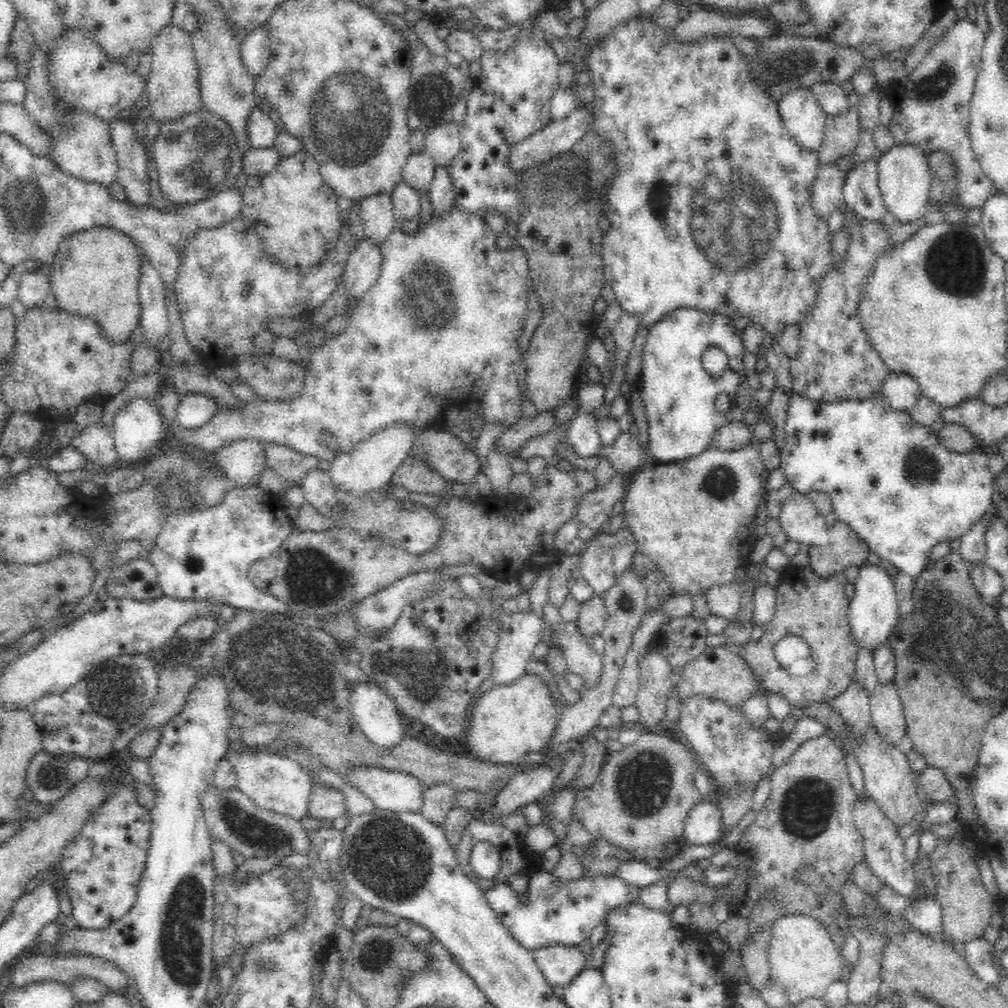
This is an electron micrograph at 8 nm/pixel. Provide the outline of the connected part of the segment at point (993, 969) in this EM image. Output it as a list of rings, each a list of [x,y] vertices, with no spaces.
[[[976,938],[968,944],[964,944],[964,958],[970,966],[970,970],[984,982],[990,982],[994,986],[1000,984],[1002,980],[1002,966],[998,962],[998,958],[990,958],[990,950],[992,950],[992,944],[984,938]]]

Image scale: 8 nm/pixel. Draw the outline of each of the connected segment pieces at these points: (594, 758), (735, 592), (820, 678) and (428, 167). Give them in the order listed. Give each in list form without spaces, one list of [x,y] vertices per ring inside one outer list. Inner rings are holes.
[[[586,734],[578,742],[578,750],[584,756],[584,766],[580,766],[580,770],[576,774],[576,780],[570,780],[564,788],[572,790],[576,794],[584,794],[588,788],[592,788],[600,780],[608,748],[602,742],[596,742],[592,734]]]
[[[726,584],[726,586],[712,586],[706,592],[706,602],[710,608],[710,614],[724,616],[726,620],[736,618],[742,602],[742,590],[738,584]]]
[[[790,564],[780,572],[780,582],[776,586],[776,612],[770,622],[762,624],[762,638],[752,638],[750,642],[734,648],[750,666],[752,674],[766,692],[780,694],[790,702],[790,706],[798,708],[810,708],[814,702],[832,700],[846,692],[854,680],[858,660],[858,644],[850,636],[850,600],[846,596],[846,584],[848,582],[844,574],[822,578],[810,566],[798,568]],[[782,636],[798,636],[810,644],[810,658],[814,660],[814,668],[808,674],[794,676],[776,662],[774,646]]]
[[[426,150],[418,154],[412,152],[404,164],[402,180],[412,190],[420,194],[430,194],[430,186],[434,184],[434,178],[436,178],[434,168],[436,168],[436,162],[432,160],[432,156]]]

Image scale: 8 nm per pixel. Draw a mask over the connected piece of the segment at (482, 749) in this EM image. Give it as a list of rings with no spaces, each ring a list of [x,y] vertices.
[[[526,674],[484,692],[474,700],[468,712],[468,728],[464,736],[470,756],[492,764],[520,764],[528,752],[546,750],[562,710],[552,706],[544,680],[536,674]]]

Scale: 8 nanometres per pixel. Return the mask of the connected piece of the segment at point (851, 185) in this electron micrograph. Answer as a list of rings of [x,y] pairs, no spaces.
[[[874,158],[860,162],[852,172],[848,172],[844,184],[844,202],[848,212],[866,220],[886,218],[888,208],[880,194],[878,178],[878,162],[874,162]]]

